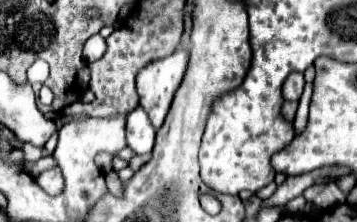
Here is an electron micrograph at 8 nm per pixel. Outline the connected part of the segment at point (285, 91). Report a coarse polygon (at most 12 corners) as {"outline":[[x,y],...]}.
{"outline":[[290,74],[282,86],[284,100],[298,102],[304,90],[304,76]]}

